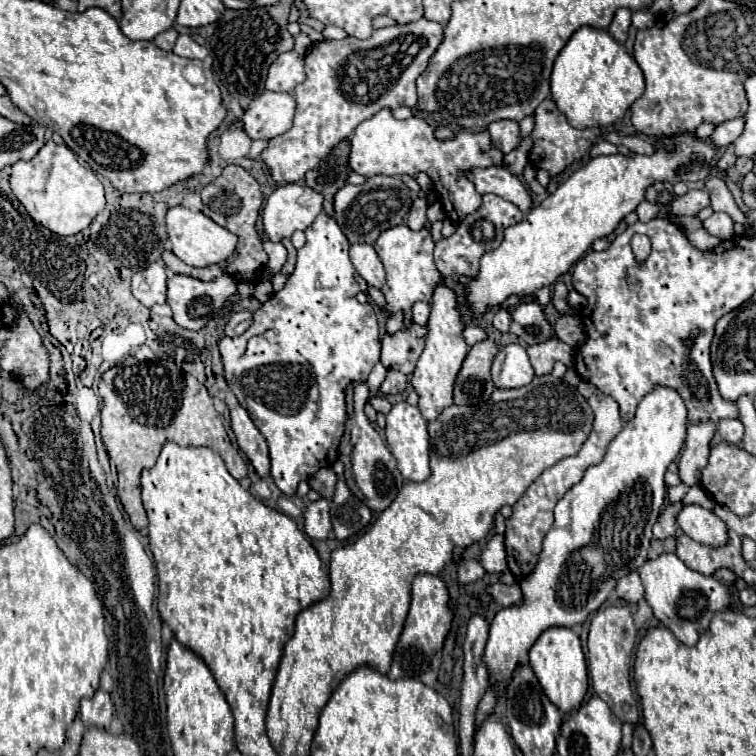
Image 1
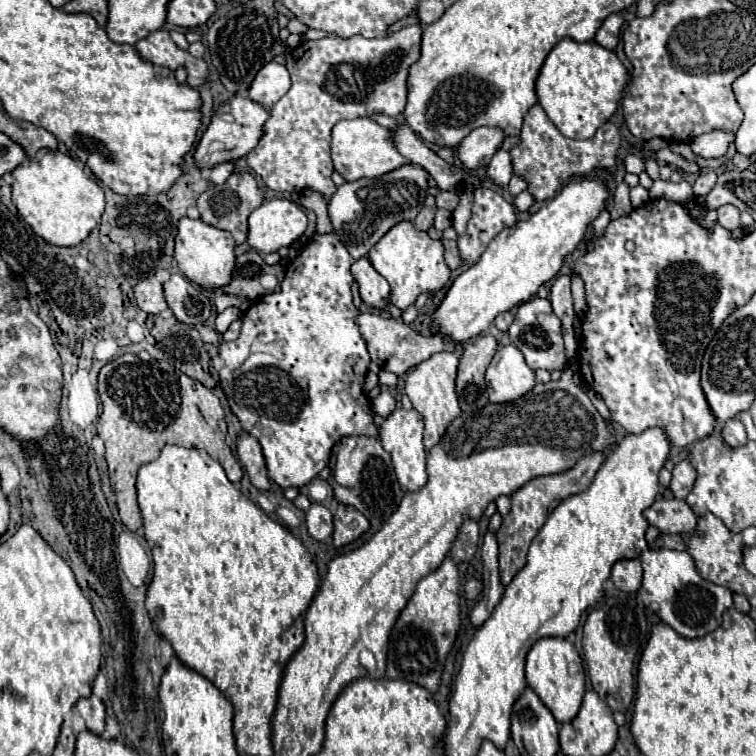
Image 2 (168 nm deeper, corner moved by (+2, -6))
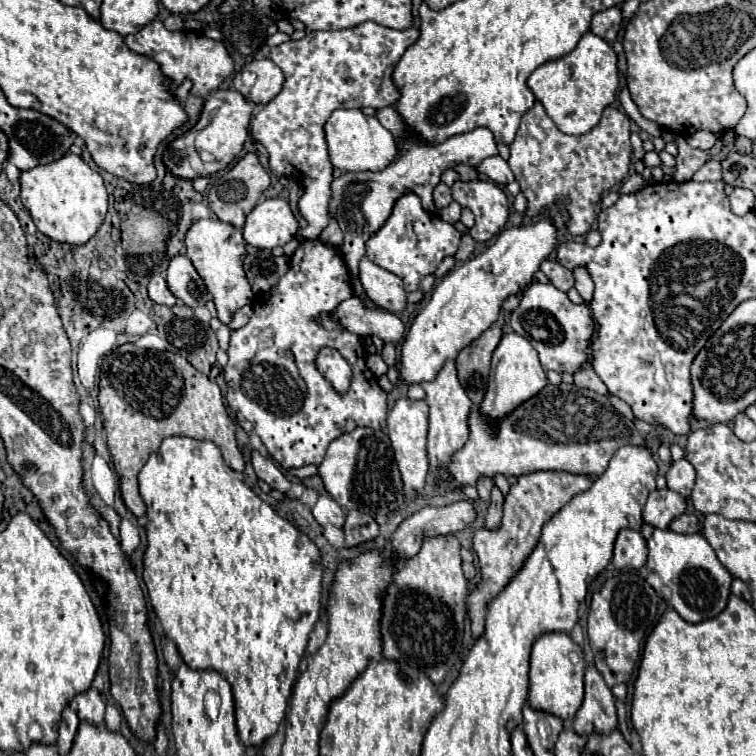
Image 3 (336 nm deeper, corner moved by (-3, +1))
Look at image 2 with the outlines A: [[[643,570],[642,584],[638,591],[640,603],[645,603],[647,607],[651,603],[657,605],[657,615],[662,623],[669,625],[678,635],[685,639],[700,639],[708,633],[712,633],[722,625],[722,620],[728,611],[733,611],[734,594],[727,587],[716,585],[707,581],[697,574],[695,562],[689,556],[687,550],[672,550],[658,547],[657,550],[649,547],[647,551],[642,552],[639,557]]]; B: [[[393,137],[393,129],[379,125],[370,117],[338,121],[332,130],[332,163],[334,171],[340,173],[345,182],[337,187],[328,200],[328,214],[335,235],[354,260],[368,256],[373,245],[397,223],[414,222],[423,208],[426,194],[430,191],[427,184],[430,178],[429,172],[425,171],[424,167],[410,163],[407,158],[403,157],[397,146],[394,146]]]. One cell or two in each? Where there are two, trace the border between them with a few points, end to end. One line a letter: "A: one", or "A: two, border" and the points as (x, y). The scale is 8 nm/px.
A: one
B: two, border (410, 164), (399, 166), (380, 176), (372, 178), (362, 177), (345, 182)

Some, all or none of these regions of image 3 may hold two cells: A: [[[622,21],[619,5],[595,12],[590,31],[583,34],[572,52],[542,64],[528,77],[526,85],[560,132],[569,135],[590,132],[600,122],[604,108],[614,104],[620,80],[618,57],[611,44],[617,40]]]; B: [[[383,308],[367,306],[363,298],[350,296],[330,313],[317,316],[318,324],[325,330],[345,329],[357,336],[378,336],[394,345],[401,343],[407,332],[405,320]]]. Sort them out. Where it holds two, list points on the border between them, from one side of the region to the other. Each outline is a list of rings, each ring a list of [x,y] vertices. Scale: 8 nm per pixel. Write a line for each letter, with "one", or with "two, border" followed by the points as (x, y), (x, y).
A: two, border (590, 31), (600, 37), (610, 45)
B: one

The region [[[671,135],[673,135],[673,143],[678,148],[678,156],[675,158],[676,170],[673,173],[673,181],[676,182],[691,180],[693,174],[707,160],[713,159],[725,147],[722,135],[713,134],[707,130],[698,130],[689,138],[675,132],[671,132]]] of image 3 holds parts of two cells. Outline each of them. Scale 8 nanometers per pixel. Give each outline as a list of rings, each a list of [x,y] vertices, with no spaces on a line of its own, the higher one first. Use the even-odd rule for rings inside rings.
[[[698,130],[698,132],[694,132],[692,136],[689,136],[687,141],[690,147],[700,150],[710,150],[714,146],[714,143],[716,143],[716,139],[718,139],[717,134],[707,132],[707,130]]]
[[[671,132],[673,135],[673,143],[676,145],[677,154],[675,161],[675,172],[673,173],[673,181],[686,182],[691,180],[693,174],[701,168],[704,163],[709,159],[713,159],[724,147],[725,144],[722,139],[722,135],[718,135],[716,143],[710,148],[710,150],[700,150],[698,148],[690,147],[687,138],[680,136],[675,132]]]

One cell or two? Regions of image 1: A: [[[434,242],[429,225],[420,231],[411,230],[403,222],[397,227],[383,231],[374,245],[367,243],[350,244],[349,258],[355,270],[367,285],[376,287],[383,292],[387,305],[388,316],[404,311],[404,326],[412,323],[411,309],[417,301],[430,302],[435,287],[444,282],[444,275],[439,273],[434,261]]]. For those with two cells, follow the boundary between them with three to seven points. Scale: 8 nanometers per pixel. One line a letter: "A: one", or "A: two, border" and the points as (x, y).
A: two, border (374, 245), (373, 248), (385, 272), (385, 285), (380, 289)

